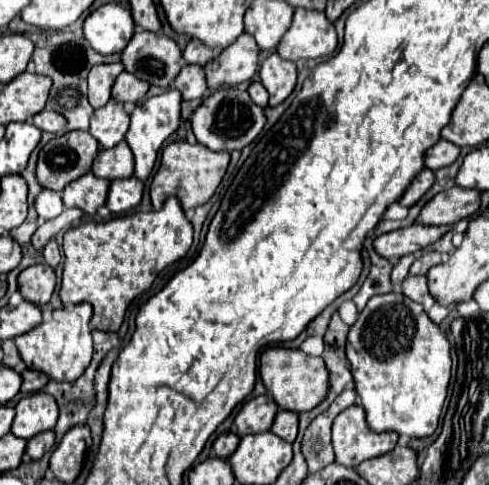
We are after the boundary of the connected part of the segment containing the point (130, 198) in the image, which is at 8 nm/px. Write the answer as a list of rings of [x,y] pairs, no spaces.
[[[127,177],[127,179],[113,179],[109,197],[107,197],[107,207],[111,213],[123,213],[139,205],[143,195],[143,181],[137,177]]]

